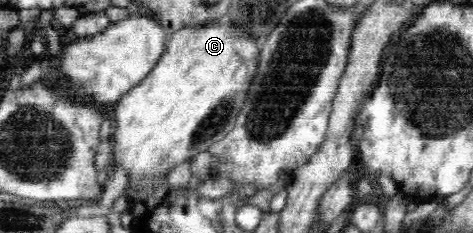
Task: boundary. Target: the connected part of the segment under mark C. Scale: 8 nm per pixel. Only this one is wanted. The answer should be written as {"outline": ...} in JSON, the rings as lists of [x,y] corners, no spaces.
{"outline":[[[226,16],[203,25],[201,30],[187,27],[175,32],[169,35],[165,46],[166,50],[148,77],[131,88],[116,104],[113,156],[117,168],[123,166],[129,174],[157,176],[207,151],[211,144],[221,142],[235,126],[235,120],[245,105],[248,87],[259,67],[260,50],[256,40],[244,38],[244,34],[229,27]]]}

